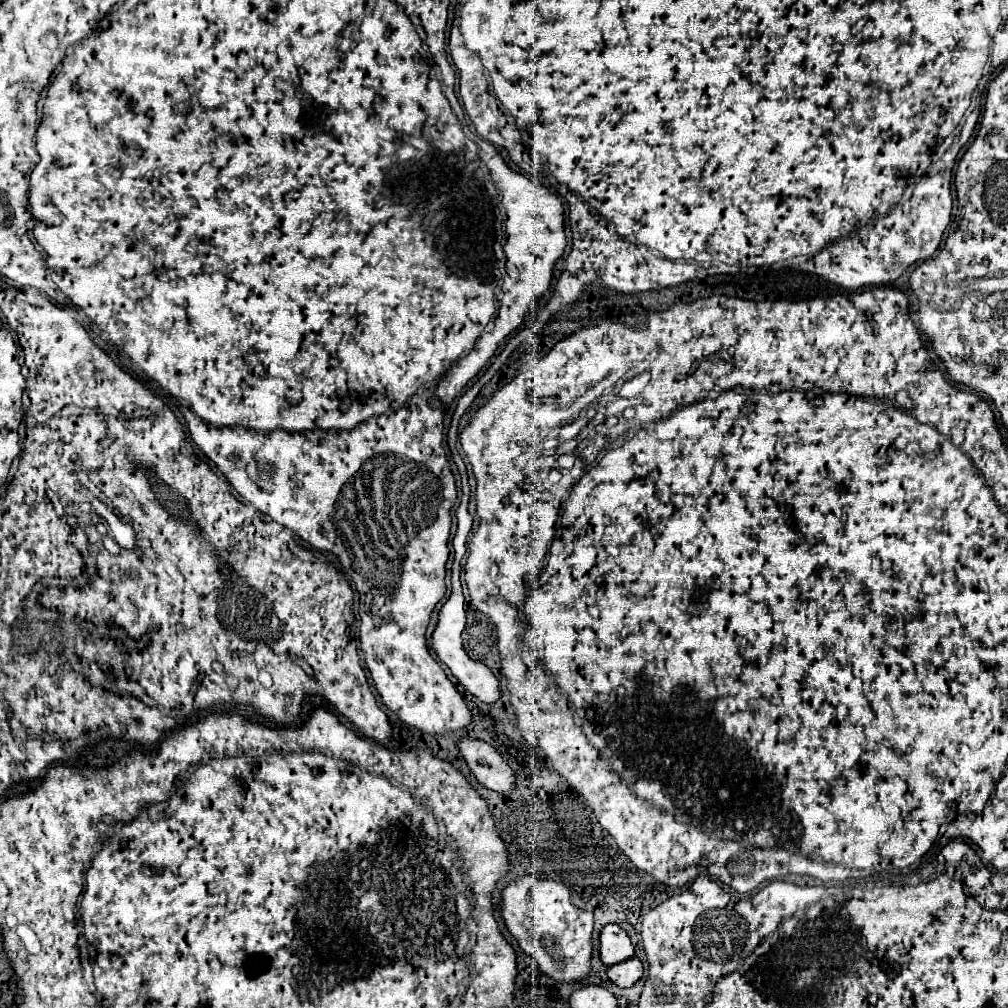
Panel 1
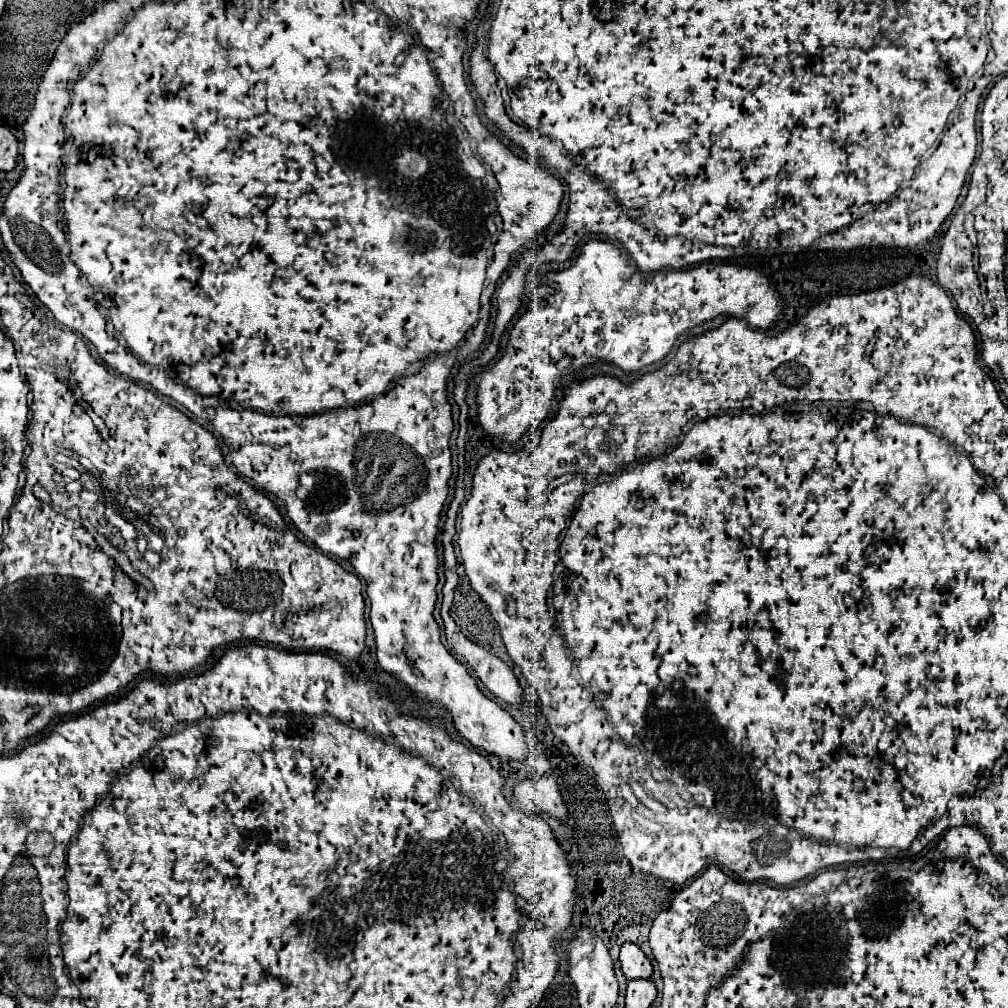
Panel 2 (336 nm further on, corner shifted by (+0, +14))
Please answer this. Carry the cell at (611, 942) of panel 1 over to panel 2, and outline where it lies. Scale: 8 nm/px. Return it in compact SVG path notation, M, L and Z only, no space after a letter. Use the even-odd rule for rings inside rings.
M624 943L620 951L620 965L628 979L650 979L652 965L644 951L634 943Z

